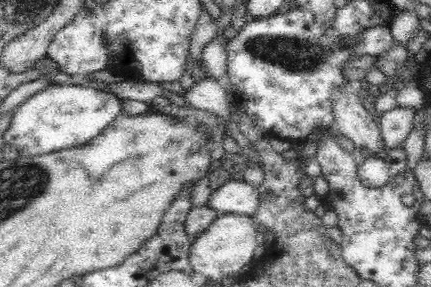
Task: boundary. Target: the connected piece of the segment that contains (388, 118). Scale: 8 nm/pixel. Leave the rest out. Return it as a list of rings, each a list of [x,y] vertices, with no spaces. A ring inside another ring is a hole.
[[[403,108],[382,113],[378,123],[381,149],[375,151],[375,157],[385,161],[388,151],[404,143],[413,128],[413,111],[413,108]]]

